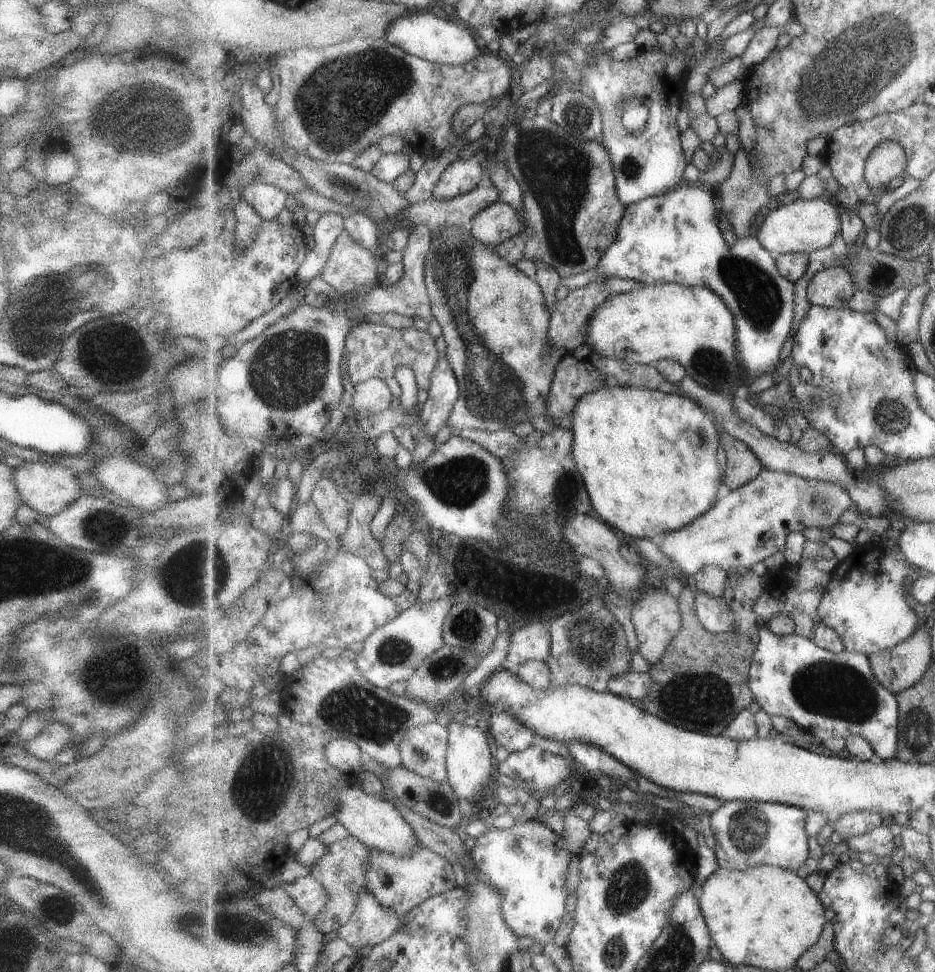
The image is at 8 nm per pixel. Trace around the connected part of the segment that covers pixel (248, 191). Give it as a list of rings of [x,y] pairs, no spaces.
[[[255,183],[241,190],[236,198],[249,202],[261,214],[264,221],[277,220],[288,204],[290,194],[268,183]]]

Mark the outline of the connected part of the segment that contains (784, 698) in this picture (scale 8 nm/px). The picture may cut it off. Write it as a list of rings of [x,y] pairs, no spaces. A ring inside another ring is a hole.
[[[764,623],[757,633],[760,642],[751,664],[750,690],[764,712],[791,719],[818,742],[861,735],[881,760],[898,757],[898,696],[878,682],[867,654],[831,652],[796,633],[779,637]]]

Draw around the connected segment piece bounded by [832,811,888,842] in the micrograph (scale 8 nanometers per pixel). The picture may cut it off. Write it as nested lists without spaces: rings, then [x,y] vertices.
[[[858,811],[841,816],[839,820],[833,822],[832,826],[836,829],[837,833],[841,836],[842,841],[847,841],[851,836],[860,836],[876,830],[888,823],[883,819],[881,814]]]

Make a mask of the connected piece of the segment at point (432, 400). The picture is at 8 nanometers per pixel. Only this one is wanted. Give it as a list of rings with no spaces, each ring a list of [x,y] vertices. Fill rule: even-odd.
[[[443,347],[437,366],[431,374],[428,399],[419,409],[421,422],[425,422],[425,430],[435,436],[451,416],[460,396],[459,382],[449,362],[447,350]]]

